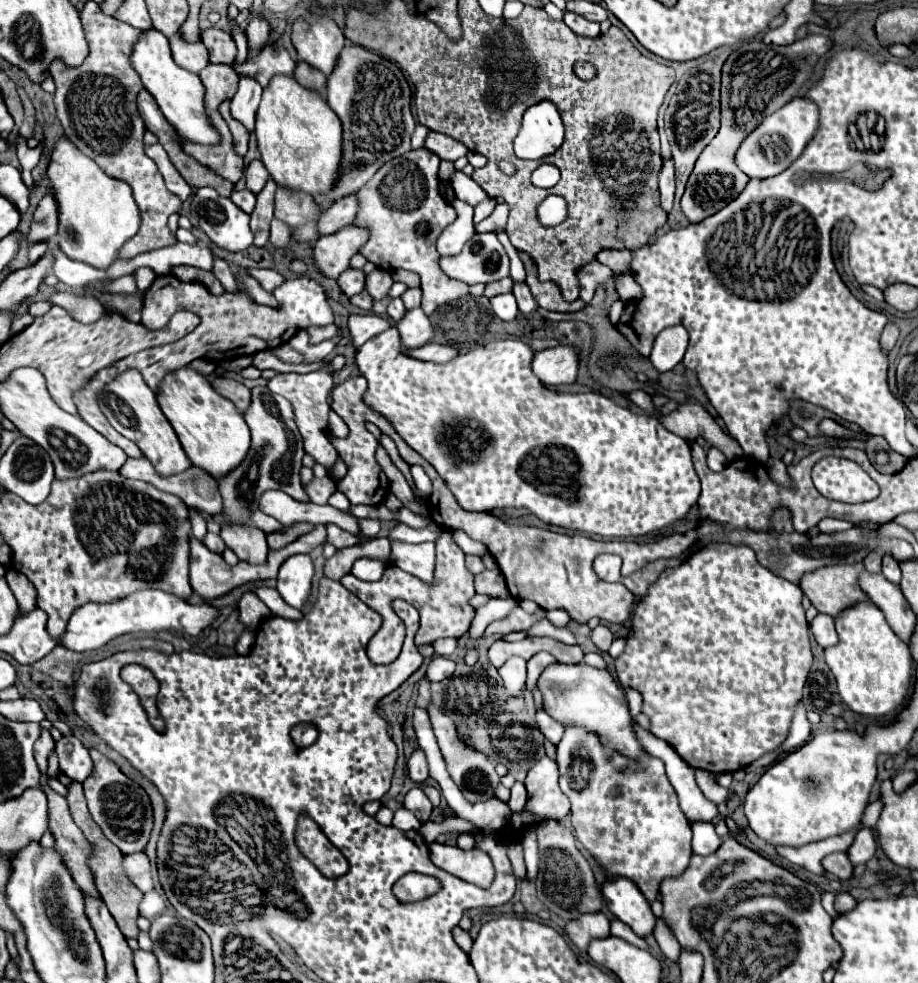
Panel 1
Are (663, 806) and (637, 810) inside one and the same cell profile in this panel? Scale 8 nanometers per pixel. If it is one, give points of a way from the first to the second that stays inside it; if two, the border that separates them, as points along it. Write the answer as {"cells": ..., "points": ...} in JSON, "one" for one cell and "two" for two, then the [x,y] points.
{"cells":"one","points":[[653,821]]}

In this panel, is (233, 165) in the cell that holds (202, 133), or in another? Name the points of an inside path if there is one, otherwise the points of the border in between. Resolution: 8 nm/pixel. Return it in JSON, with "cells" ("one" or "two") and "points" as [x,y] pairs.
{"cells":"two","points":[[181,140],[186,140],[198,145],[219,145],[221,143],[221,135],[218,129],[213,128],[210,117]]}

